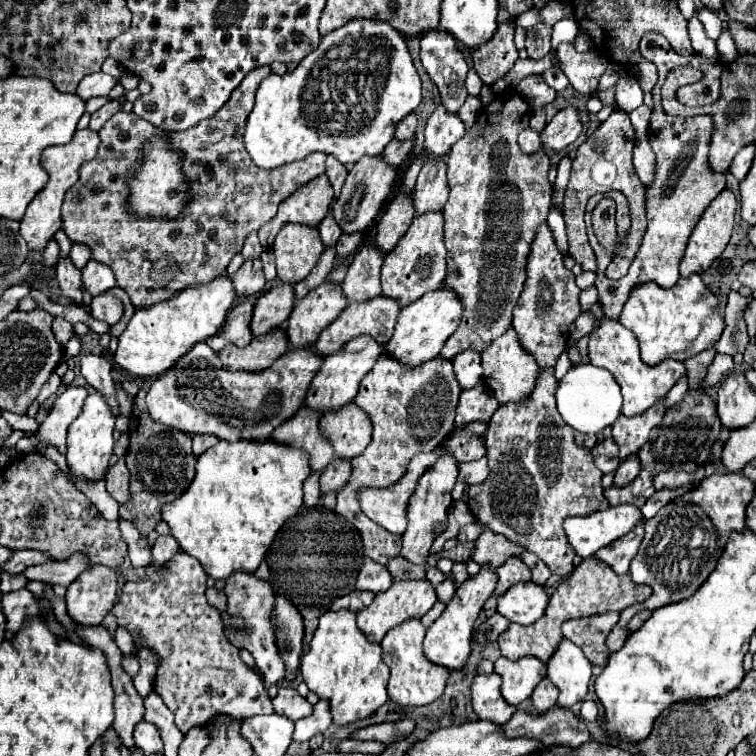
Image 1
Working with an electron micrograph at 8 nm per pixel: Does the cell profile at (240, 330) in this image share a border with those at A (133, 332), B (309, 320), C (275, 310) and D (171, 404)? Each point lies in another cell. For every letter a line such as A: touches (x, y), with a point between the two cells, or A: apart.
A: touches (222, 325)
B: apart
C: touches (251, 318)
D: touches (210, 346)

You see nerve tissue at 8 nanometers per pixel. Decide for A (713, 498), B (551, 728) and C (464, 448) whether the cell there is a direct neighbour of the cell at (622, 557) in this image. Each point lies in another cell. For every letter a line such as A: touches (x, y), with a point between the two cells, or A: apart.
A: touches (638, 547)
B: apart
C: apart

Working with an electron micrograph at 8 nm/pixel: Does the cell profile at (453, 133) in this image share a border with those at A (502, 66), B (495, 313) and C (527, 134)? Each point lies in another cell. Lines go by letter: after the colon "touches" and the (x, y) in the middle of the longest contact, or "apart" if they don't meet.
A: apart
B: touches (456, 141)
C: apart

